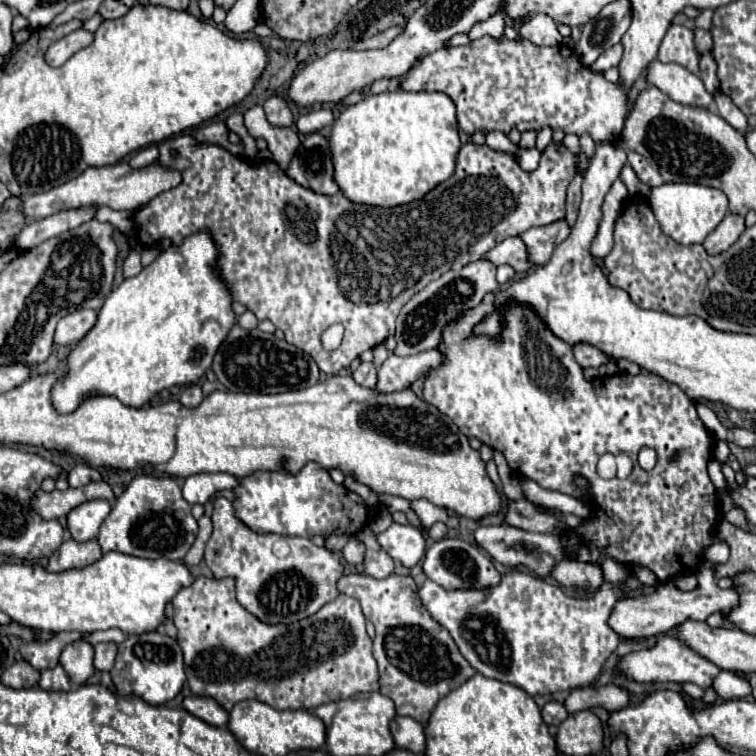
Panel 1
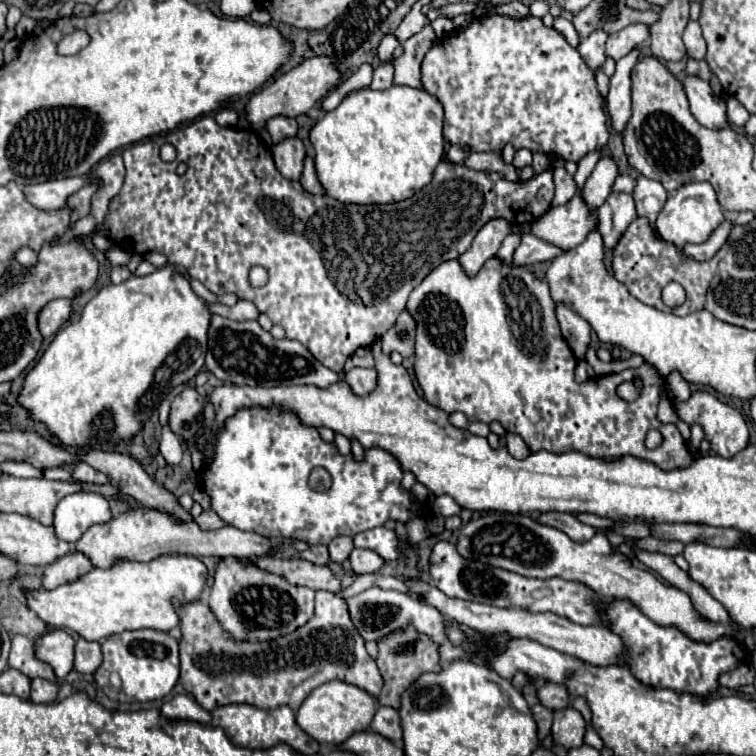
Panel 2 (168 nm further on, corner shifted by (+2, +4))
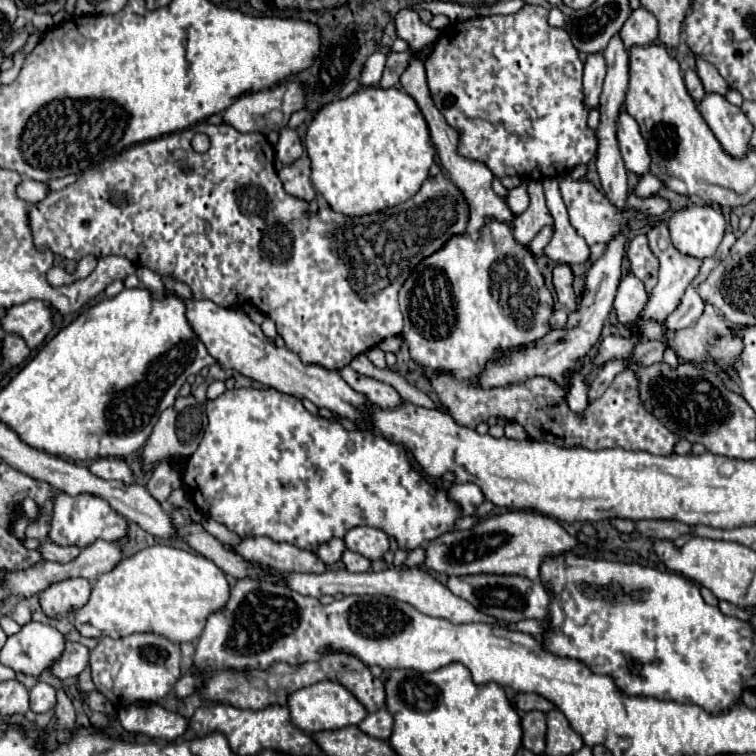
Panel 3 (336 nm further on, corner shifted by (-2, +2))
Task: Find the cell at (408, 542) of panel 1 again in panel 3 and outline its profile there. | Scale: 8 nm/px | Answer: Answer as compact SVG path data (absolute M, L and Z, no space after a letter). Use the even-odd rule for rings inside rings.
M358 526L352 528L344 536L346 548L352 552L358 552L370 560L380 560L390 550L390 540L384 530L372 528L372 526Z

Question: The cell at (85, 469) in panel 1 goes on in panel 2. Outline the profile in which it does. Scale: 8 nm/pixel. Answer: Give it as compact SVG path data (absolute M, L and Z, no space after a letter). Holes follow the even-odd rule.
M80 462L76 466L76 470L72 472L72 476L78 480L78 482L108 482L108 476L104 472L98 472L94 470L90 464L86 462Z

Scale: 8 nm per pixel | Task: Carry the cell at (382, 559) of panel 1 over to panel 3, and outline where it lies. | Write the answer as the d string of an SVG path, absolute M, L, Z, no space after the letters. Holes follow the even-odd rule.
M346 550L344 556L342 556L342 562L346 566L348 572L366 572L370 568L370 560L360 556L358 552L352 552L352 550Z

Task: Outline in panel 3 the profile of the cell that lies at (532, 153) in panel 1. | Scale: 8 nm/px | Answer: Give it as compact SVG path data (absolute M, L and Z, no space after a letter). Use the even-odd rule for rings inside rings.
M530 180L528 182L528 194L530 194L530 206L524 214L516 216L514 228L512 228L516 242L522 246L528 246L534 240L534 236L542 230L542 226L552 224L552 216L550 216L548 206L546 206L542 182Z

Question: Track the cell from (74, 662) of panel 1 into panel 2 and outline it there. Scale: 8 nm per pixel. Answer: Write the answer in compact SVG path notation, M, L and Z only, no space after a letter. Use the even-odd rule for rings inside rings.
M62 628L40 634L34 640L34 654L38 660L50 664L54 668L54 674L62 680L72 670L74 638Z

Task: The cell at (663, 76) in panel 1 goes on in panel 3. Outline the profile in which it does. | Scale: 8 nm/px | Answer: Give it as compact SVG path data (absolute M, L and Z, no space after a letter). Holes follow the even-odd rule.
M708 92L704 100L698 104L698 108L728 154L742 158L750 150L748 142L754 128L738 106L730 104L720 94Z

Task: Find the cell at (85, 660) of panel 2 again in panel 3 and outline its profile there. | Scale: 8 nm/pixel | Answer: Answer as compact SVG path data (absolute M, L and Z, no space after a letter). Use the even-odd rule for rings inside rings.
M68 642L62 658L52 666L52 672L60 680L68 676L80 676L88 666L88 660L90 660L90 650L86 646L82 646L80 642Z

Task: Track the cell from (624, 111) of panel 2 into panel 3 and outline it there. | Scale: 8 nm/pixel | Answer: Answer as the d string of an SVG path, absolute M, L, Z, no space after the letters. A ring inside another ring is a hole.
M620 108L620 116L616 120L616 136L620 144L620 152L626 164L626 170L642 176L648 172L650 156L644 138L640 136L640 128L632 116L628 116L626 108Z

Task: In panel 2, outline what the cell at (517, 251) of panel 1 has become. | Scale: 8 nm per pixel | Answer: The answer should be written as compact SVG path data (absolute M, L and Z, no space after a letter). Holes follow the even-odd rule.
M522 234L522 242L514 252L514 262L522 266L532 266L536 262L554 260L560 254L564 254L564 248L550 244L534 234Z

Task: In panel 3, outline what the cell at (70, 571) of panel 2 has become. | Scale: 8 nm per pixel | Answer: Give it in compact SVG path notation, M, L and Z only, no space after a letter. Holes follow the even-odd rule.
M72 578L62 580L60 584L50 584L44 592L40 592L40 604L42 610L48 616L56 614L68 614L74 608L80 608L90 598L90 582L84 578Z

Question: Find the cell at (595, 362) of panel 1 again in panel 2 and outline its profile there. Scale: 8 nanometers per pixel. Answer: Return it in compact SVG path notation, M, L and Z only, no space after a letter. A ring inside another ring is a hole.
M556 304L556 318L570 350L576 354L576 358L584 358L586 346L590 344L590 324L564 304Z

